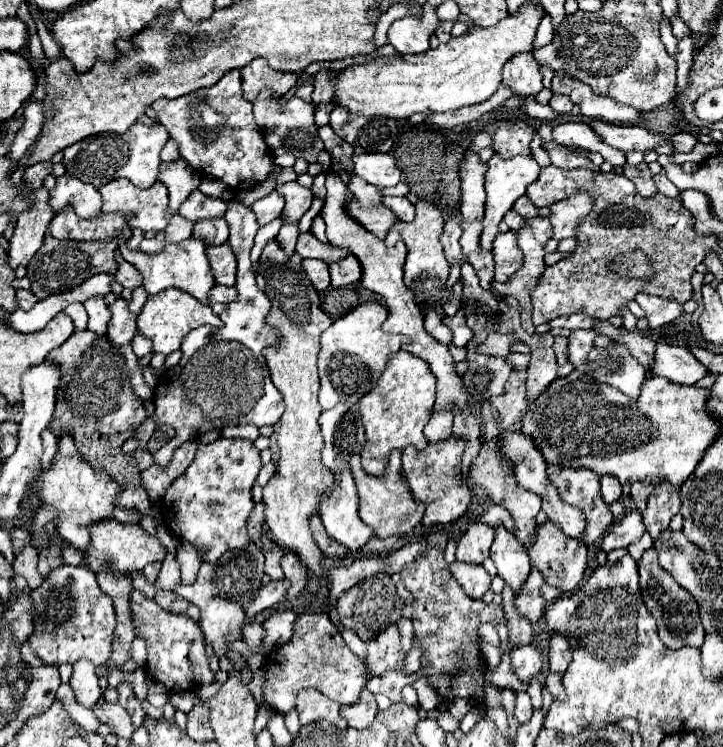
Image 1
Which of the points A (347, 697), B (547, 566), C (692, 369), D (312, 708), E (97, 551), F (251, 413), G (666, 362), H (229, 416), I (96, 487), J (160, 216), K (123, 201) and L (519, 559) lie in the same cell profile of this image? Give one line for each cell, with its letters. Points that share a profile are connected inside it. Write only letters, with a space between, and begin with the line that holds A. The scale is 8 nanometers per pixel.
A
B
C G
D
E
F H
I
J K
L

